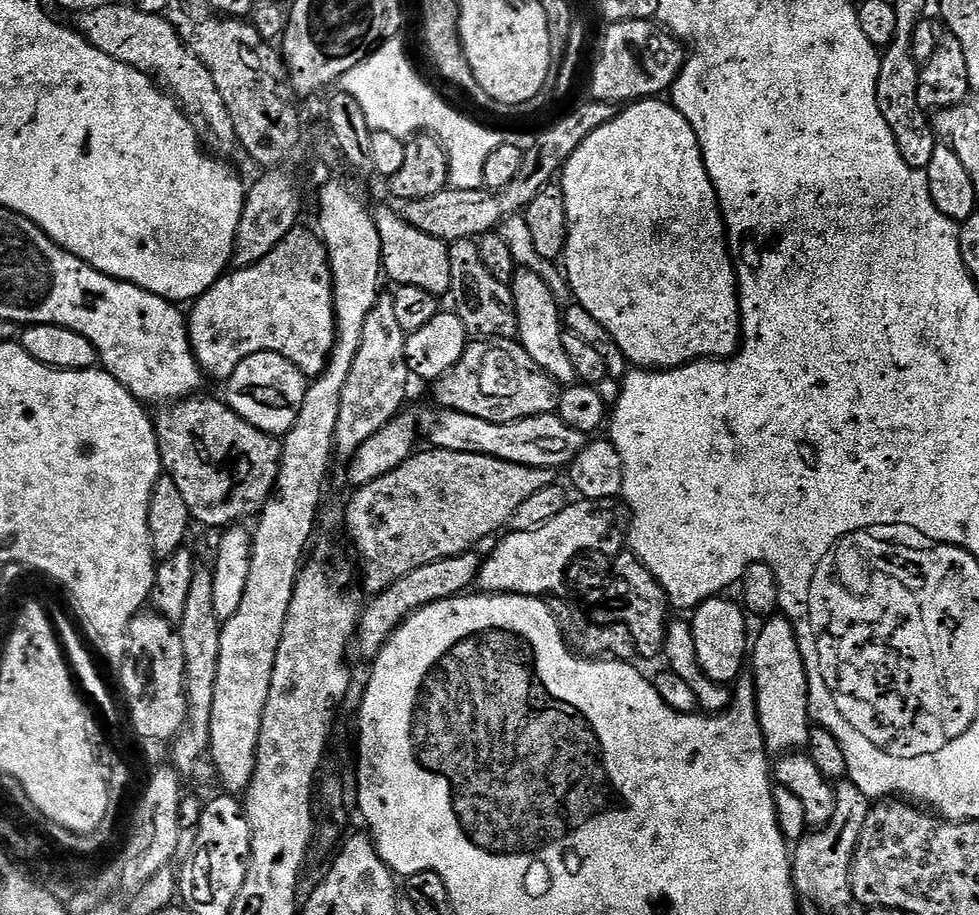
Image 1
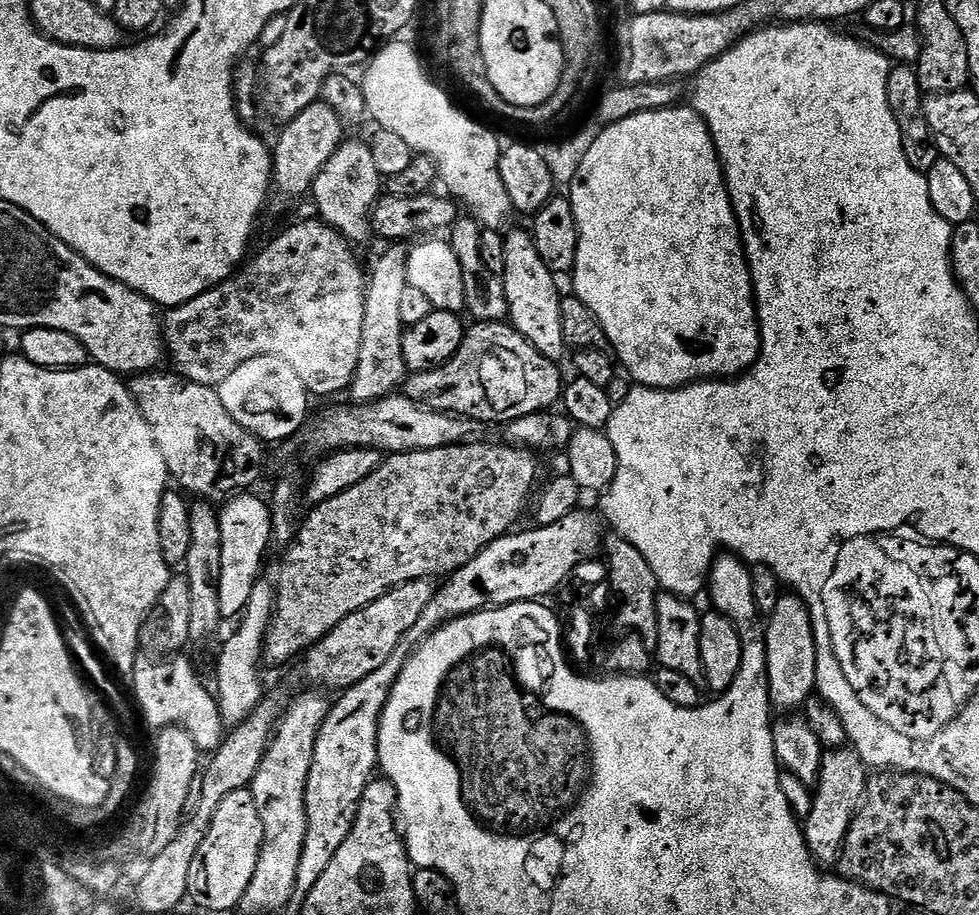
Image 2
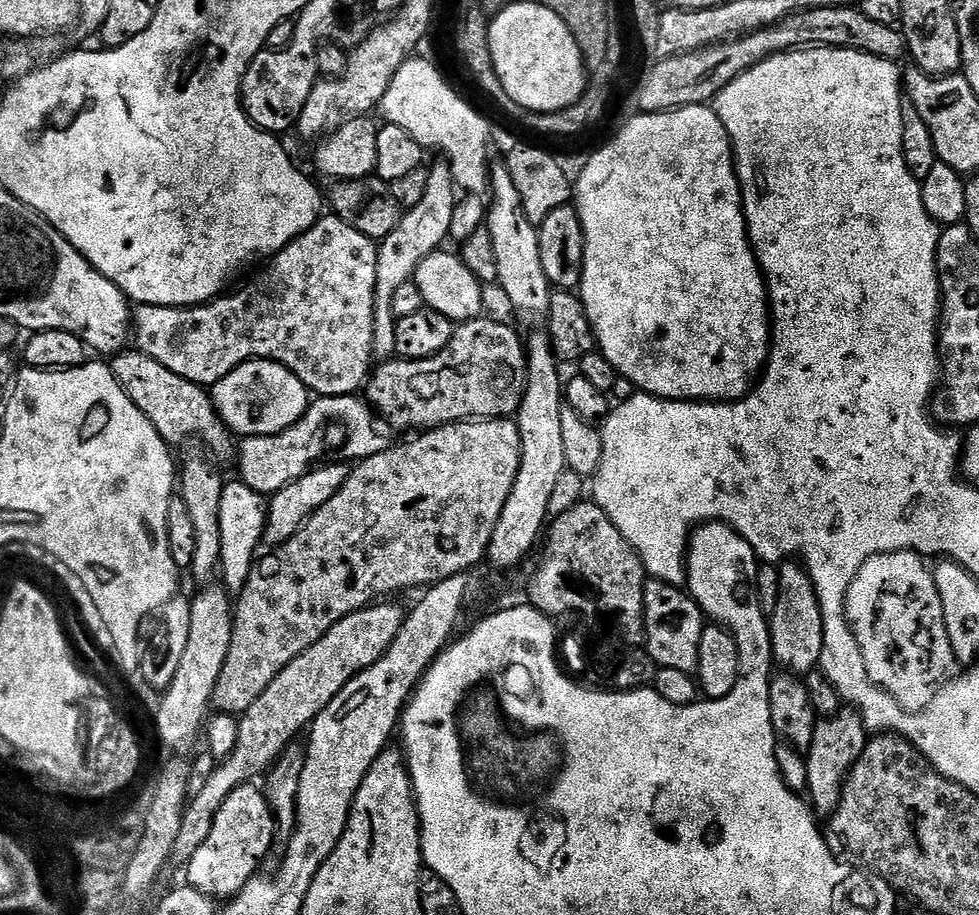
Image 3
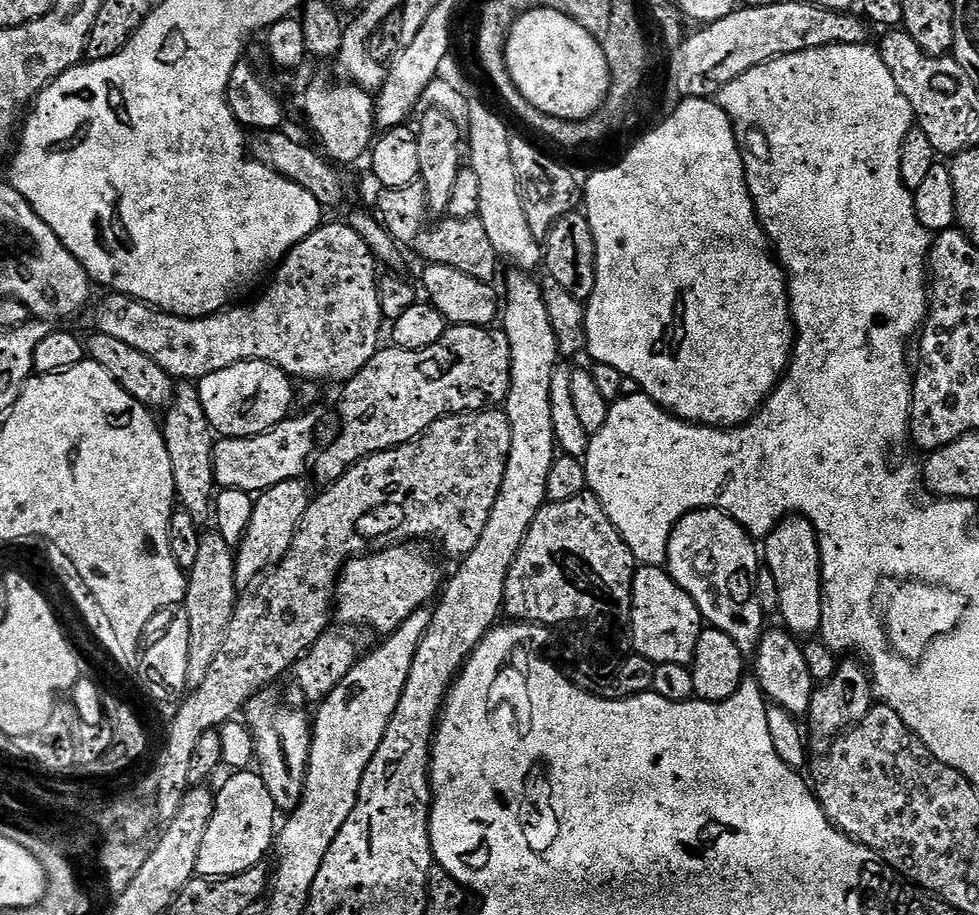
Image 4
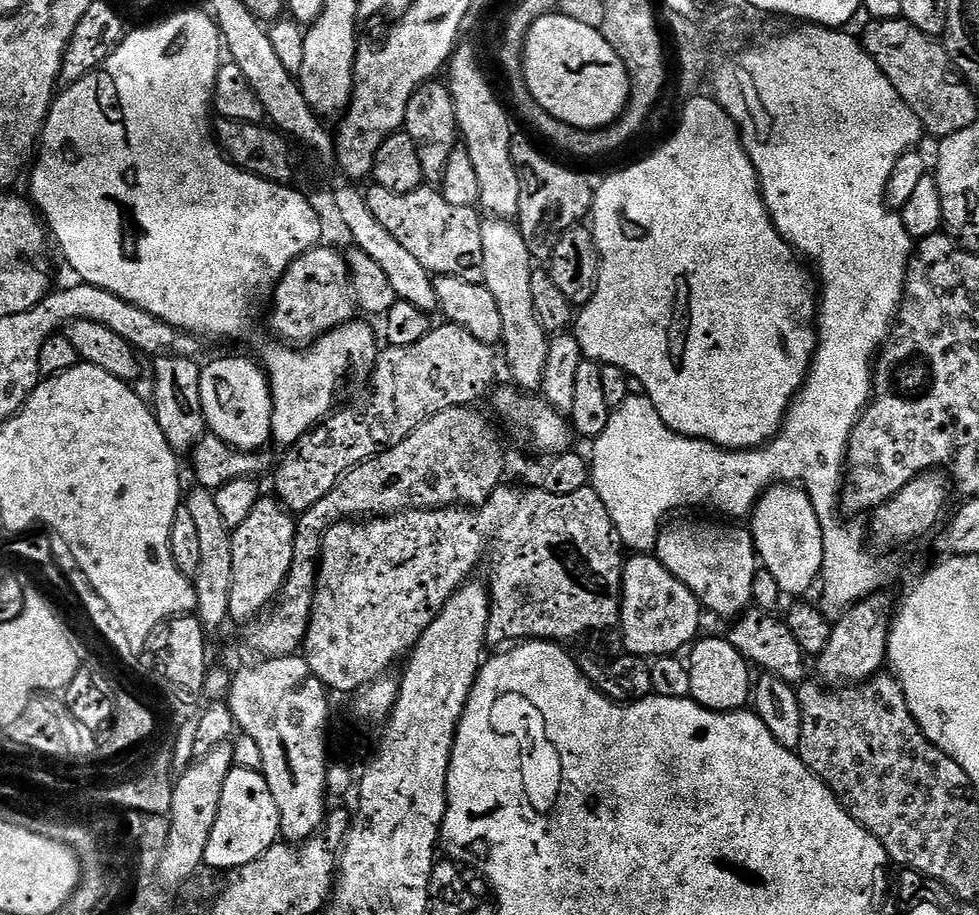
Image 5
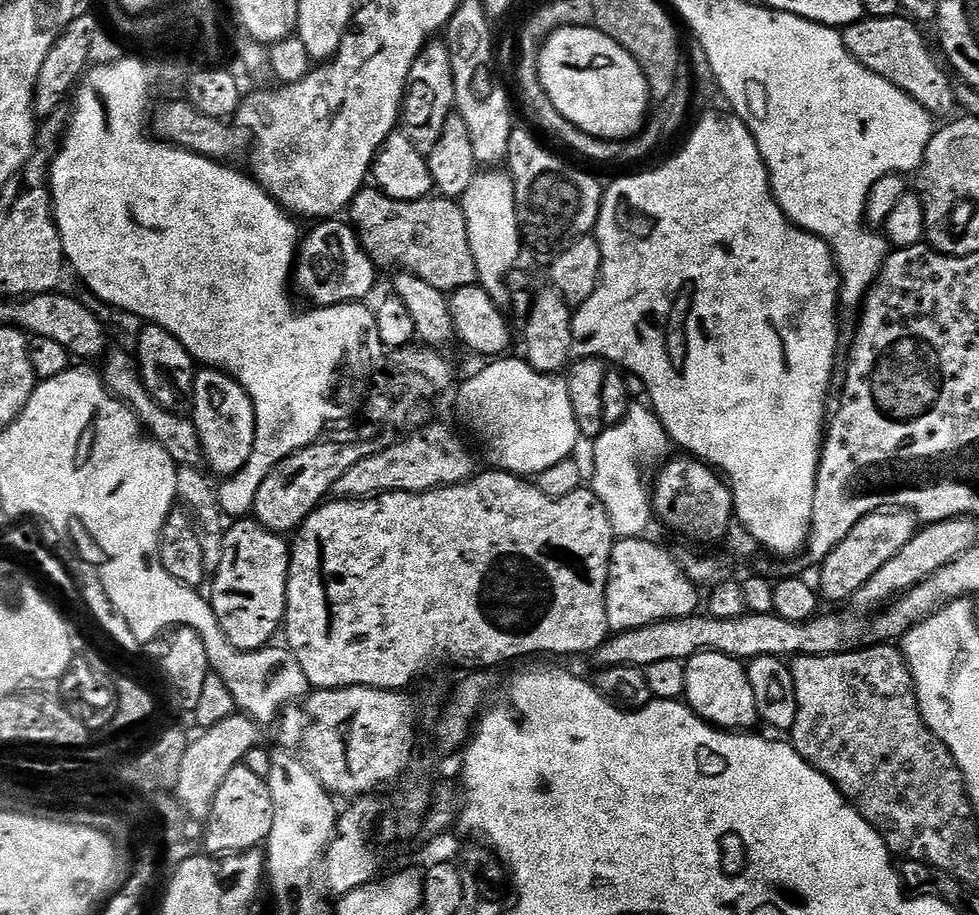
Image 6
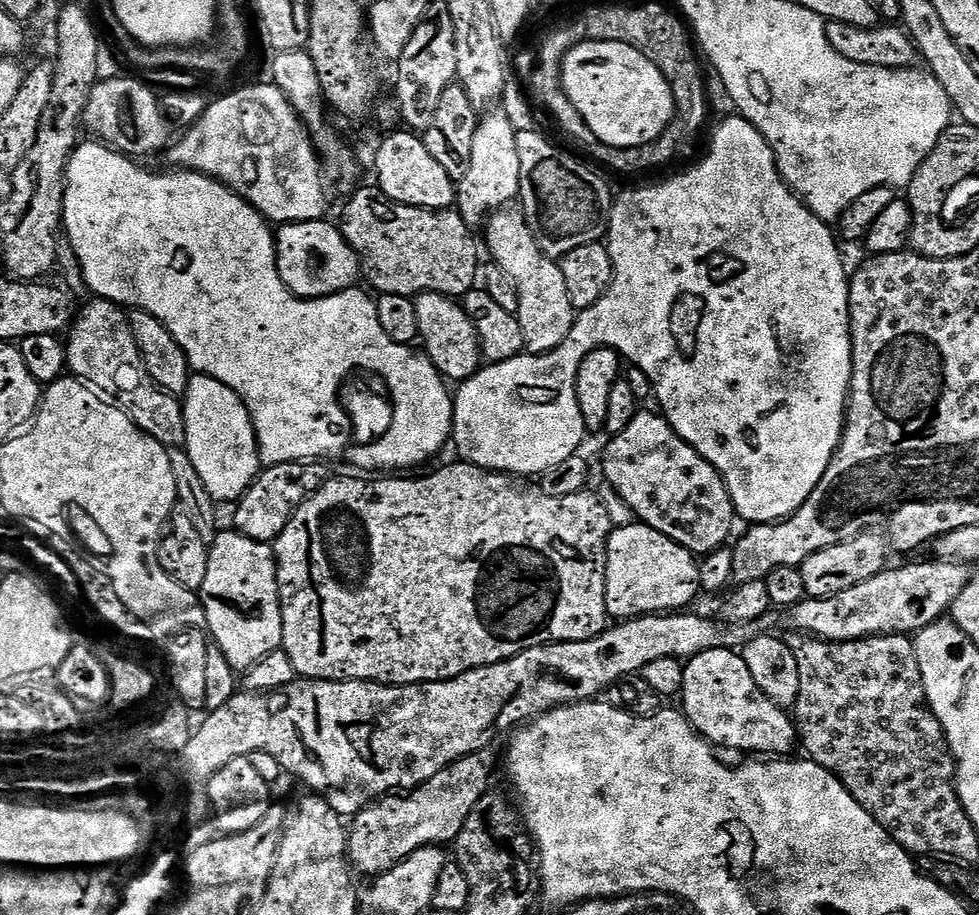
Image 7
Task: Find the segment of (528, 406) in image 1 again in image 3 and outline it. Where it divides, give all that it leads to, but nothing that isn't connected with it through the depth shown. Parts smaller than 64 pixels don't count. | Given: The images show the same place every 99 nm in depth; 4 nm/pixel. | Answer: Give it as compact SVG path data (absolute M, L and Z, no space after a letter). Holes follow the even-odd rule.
M466 320L453 331L448 345L430 358L383 361L367 381L366 400L396 428L427 430L465 420L511 417L520 407L522 392L518 385L527 378L528 358L522 336L520 340L510 325L496 320Z

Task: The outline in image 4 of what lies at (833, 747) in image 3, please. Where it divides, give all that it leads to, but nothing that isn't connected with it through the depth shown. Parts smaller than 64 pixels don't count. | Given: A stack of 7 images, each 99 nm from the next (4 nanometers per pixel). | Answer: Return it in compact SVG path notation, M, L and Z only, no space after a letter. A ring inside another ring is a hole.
M856 658L841 659L836 665L833 676L821 683L812 693L806 717L806 732L813 749L827 749L832 741L844 735L858 722L862 722L862 718L874 706L874 685L869 669L859 659L856 659L857 661L852 659Z

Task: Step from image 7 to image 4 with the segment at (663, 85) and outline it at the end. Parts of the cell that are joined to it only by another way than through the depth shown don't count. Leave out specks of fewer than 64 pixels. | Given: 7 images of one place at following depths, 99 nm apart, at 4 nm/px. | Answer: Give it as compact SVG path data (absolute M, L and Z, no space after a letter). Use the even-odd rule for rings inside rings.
M535 8L513 22L508 31L508 41L504 43L504 65L508 67L512 85L520 91L522 98L526 98L528 104L533 104L537 112L559 120L584 120L599 111L612 82L603 43L578 26L574 18L558 10Z

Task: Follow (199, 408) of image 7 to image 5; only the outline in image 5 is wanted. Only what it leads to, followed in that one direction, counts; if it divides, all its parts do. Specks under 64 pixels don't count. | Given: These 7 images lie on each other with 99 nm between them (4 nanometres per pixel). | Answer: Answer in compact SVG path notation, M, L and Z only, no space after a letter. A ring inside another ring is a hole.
M224 356L221 360L212 360L200 369L200 389L202 390L202 410L207 431L215 439L229 444L240 452L261 451L264 443L272 440L272 391L267 375L259 363L243 360L240 356Z

